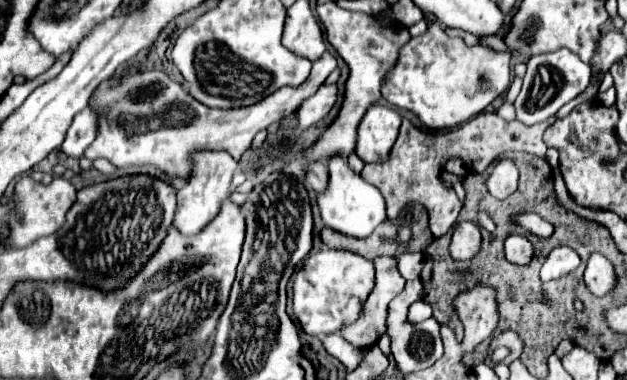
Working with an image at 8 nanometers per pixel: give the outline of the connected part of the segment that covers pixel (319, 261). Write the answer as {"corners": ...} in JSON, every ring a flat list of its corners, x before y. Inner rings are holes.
{"corners":[[322,250,306,258,302,268,294,274,294,314,304,332,312,336,326,336,338,332,342,326,354,322,362,310,362,302,374,286,374,264,354,252]]}

